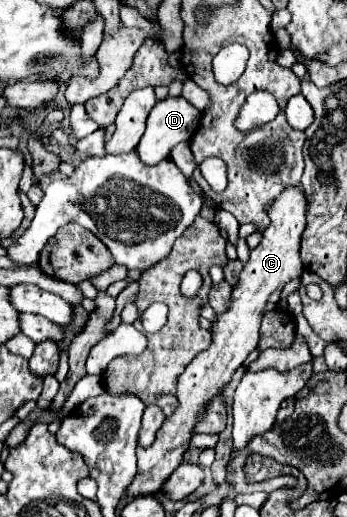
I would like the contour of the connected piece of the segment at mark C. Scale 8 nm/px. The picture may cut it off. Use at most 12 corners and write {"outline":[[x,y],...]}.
{"outline":[[288,187],[178,377],[178,409],[136,447],[128,497],[182,463],[200,413],[258,347],[262,315],[302,275],[308,201]]}

